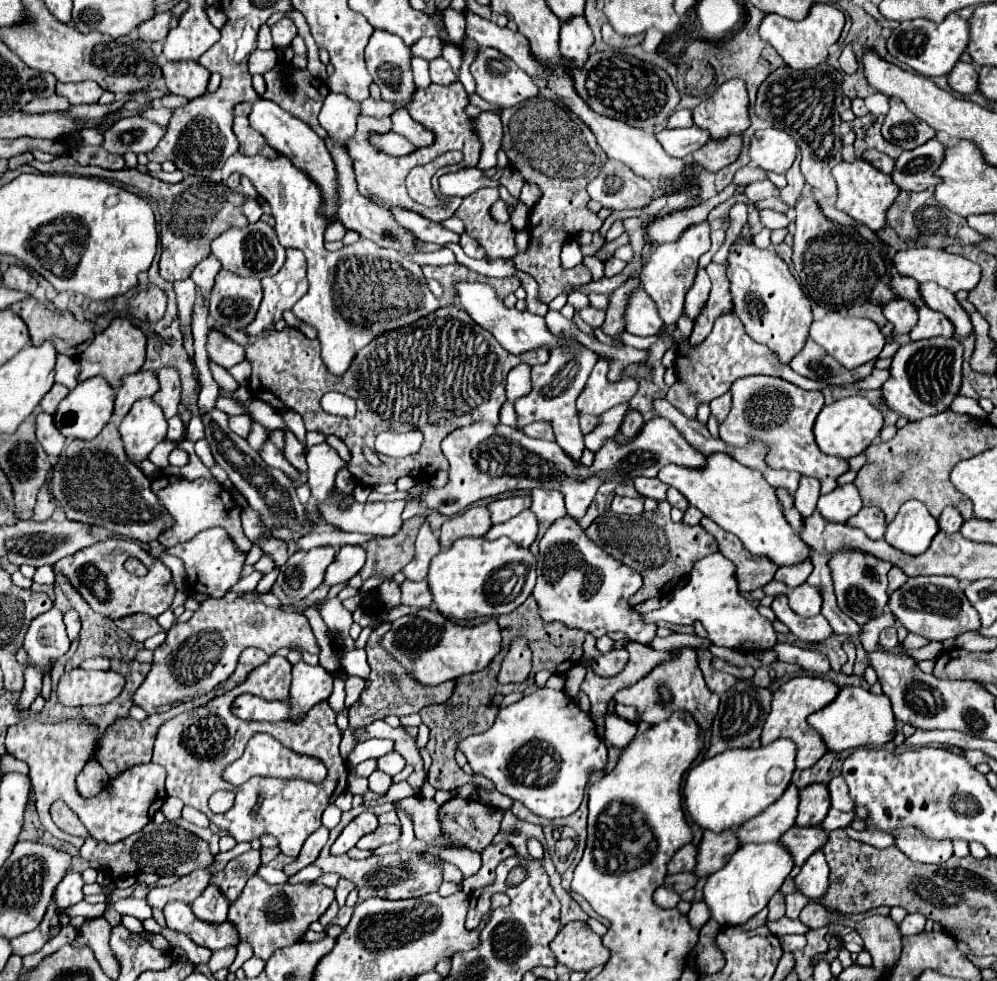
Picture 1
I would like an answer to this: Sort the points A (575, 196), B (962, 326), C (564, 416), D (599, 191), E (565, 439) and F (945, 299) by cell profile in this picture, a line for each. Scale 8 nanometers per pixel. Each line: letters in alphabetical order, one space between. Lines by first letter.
A
B F
C E
D

